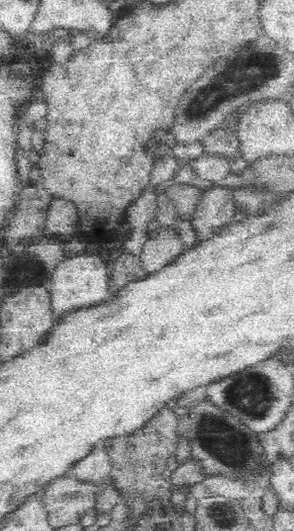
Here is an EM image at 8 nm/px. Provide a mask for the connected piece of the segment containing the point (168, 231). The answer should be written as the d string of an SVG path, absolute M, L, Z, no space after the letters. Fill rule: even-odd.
M162 228L144 244L141 259L142 269L147 273L156 272L171 264L187 248L174 228Z

